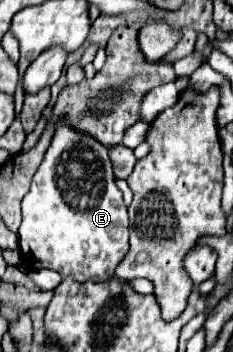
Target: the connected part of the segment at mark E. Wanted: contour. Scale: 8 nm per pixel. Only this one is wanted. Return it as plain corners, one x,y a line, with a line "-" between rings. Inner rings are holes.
64,117
58,119
44,161
34,175
28,195
22,199
22,225
18,229
22,263
28,269
54,269
62,277
72,277
80,283
86,279
110,279
128,251
128,225
128,209
116,187
110,149
92,135
72,127

